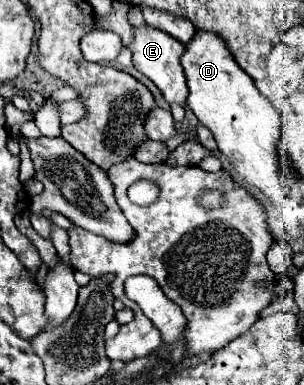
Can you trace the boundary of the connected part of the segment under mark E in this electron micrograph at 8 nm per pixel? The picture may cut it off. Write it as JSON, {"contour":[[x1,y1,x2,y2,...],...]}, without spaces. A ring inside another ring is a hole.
{"contour":[[142,25,142,27,134,27,132,31,132,43,130,43,130,51,132,51,132,63,134,67,144,73,150,81,154,81,154,85,162,91,164,99,170,99,170,101,176,101,176,103,182,103,184,105,184,99,188,95,188,89,186,89,186,77,184,77,184,71,182,71,182,65,180,65,180,57,184,53,184,45,174,39,172,35,152,27,152,25]]}

